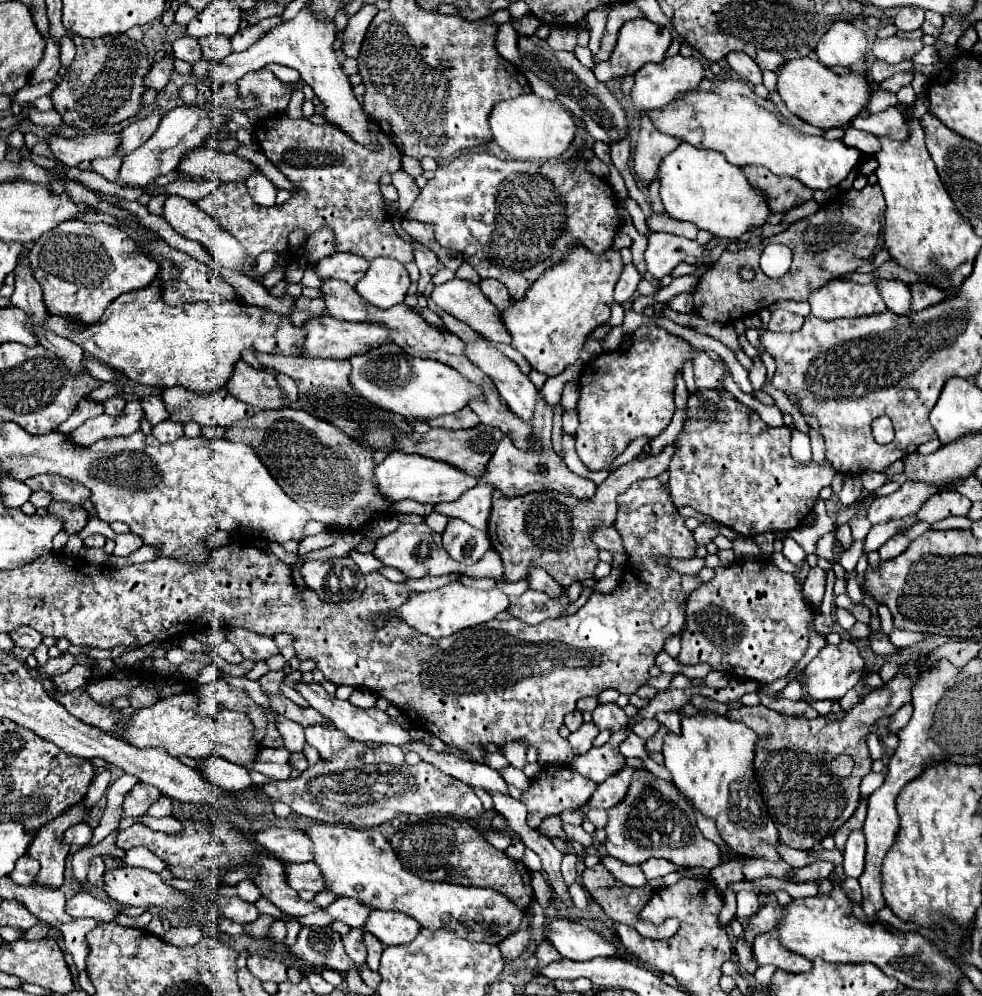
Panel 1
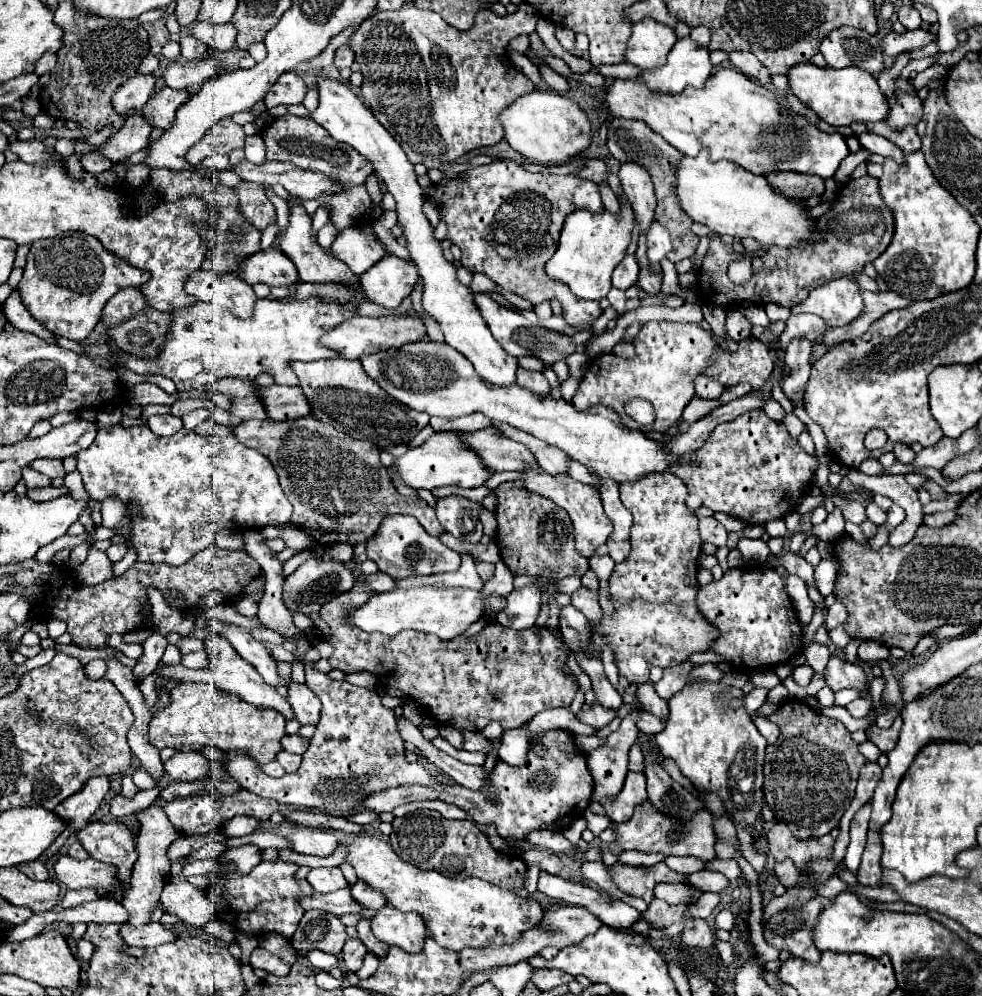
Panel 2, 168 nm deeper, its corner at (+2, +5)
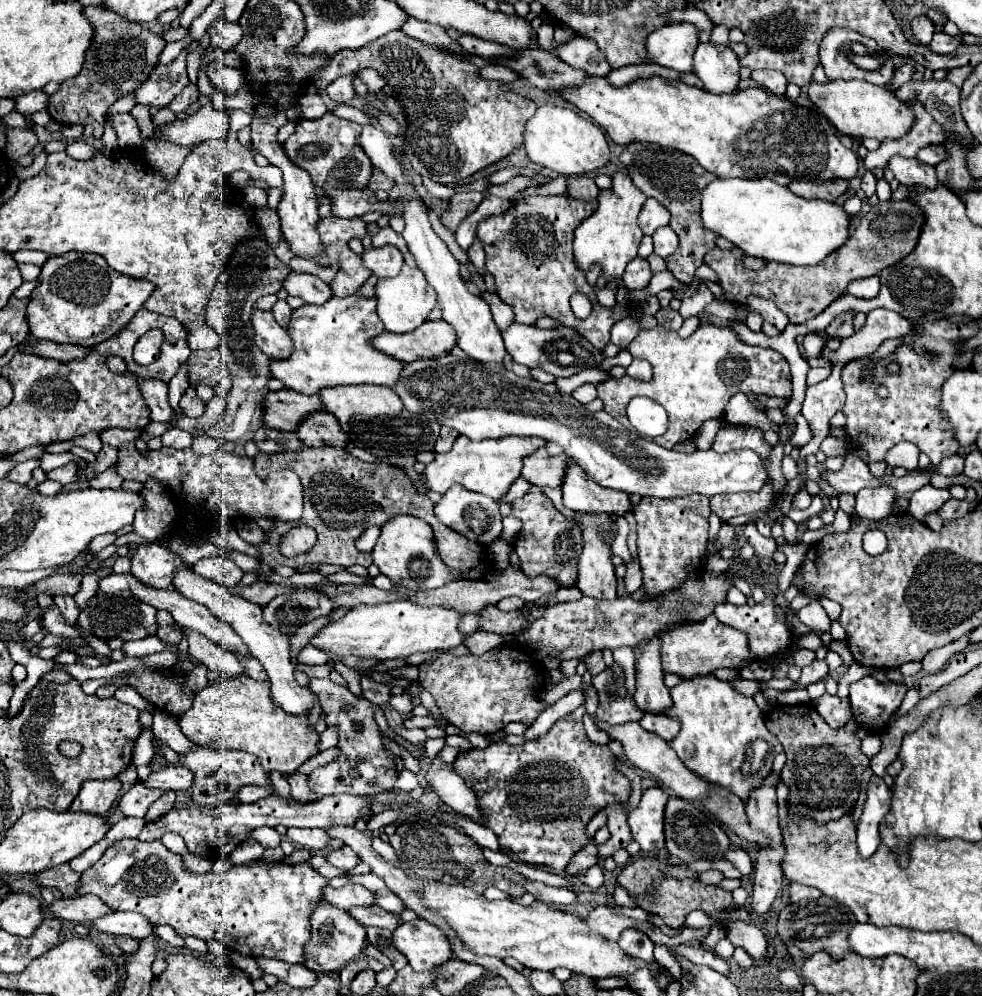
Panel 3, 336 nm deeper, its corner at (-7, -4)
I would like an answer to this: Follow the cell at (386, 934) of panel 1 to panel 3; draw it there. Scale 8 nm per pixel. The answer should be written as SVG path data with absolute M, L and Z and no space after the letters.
M424 919L400 925L394 931L394 943L416 971L430 971L452 959L452 947L444 931Z

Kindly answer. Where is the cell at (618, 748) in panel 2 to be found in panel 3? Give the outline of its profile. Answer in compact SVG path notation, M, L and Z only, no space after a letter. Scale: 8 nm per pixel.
M614 803L606 807L608 811L608 829L610 829L610 839L602 845L598 845L598 859L604 861L606 857L612 857L618 849L624 849L632 841L630 827L626 823L626 811L622 803Z

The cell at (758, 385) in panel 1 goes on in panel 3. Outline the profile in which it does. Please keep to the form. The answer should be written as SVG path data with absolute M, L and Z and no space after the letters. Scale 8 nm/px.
M708 323L708 325L700 325L692 333L692 337L680 339L678 333L666 331L664 327L658 325L652 331L640 331L627 349L634 358L646 359L654 367L652 379L650 381L638 381L638 379L632 379L632 377L622 377L622 379L610 377L602 383L596 383L598 399L602 399L604 411L610 413L612 417L616 417L628 429L632 429L632 425L626 417L626 405L630 403L632 397L646 395L646 397L658 401L666 409L668 419L670 419L670 429L666 431L664 437L660 437L662 445L668 447L668 449L672 449L676 443L692 439L694 433L700 429L700 425L706 419L722 417L728 399L732 395L736 395L738 391L742 391L742 393L752 391L752 393L762 393L762 395L768 395L768 397L790 397L790 393L792 393L788 361L774 349L762 349L762 347L752 347L752 345L742 343L730 327L716 327L716 325Z

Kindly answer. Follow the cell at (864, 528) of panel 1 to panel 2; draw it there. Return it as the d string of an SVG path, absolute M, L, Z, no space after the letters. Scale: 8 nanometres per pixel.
M874 502L866 506L866 515L868 520L873 522L876 526L880 526L887 518L887 512L881 510Z

